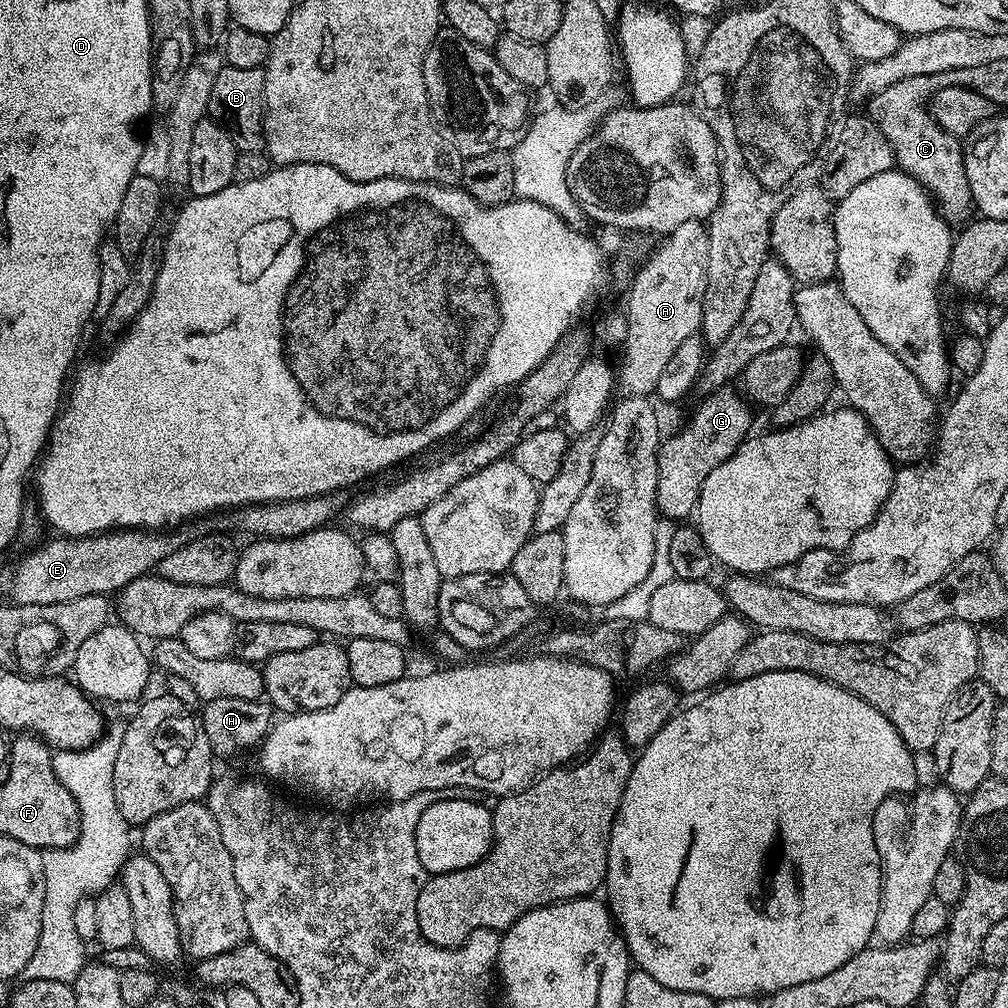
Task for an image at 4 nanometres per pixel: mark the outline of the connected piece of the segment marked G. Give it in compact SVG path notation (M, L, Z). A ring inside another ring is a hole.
M721 390L703 397L696 413L688 420L681 432L665 439L657 452L658 490L656 491L656 510L661 517L675 522L684 520L696 511L700 497L700 487L713 470L718 470L726 458L737 452L740 445L749 439L752 428L752 412L749 401L742 398L739 391ZM749 431L749 432L748 432Z

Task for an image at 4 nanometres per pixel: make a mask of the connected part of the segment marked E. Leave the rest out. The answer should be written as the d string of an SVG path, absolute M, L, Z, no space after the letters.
M327 492L314 498L280 500L277 504L246 504L243 508L233 508L223 514L209 514L185 522L171 530L125 528L102 532L99 536L55 538L49 544L34 549L25 560L17 562L8 580L8 592L12 595L9 597L13 604L50 606L54 602L74 602L74 598L116 594L139 576L159 569L160 563L174 554L174 550L200 536L231 530L233 533L249 532L252 538L293 540L315 528L331 525L335 521L332 519L345 511L346 500L342 497L340 492Z

